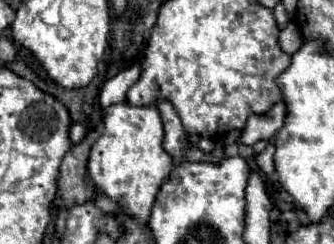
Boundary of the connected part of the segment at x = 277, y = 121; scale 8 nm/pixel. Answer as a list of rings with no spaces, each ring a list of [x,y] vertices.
[[[277,101],[267,113],[249,117],[239,143],[253,145],[253,143],[257,143],[261,139],[269,141],[281,129],[281,125],[285,123],[285,117],[287,117],[287,107],[285,107],[283,101]]]

